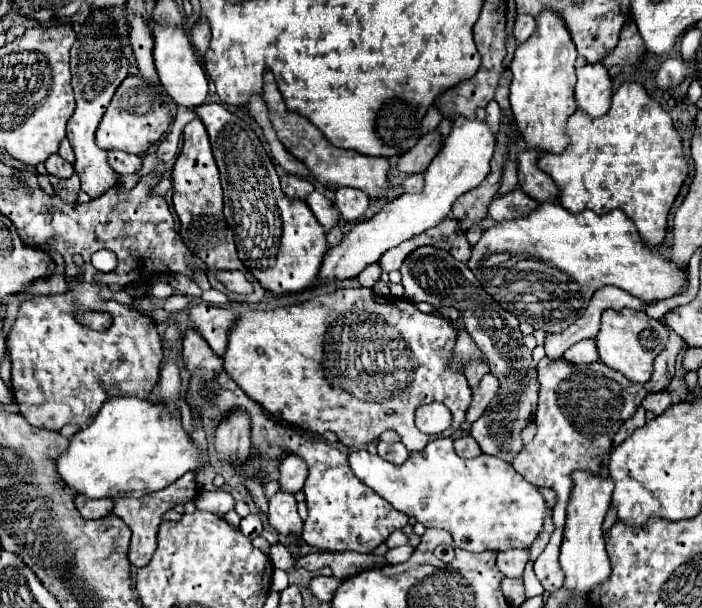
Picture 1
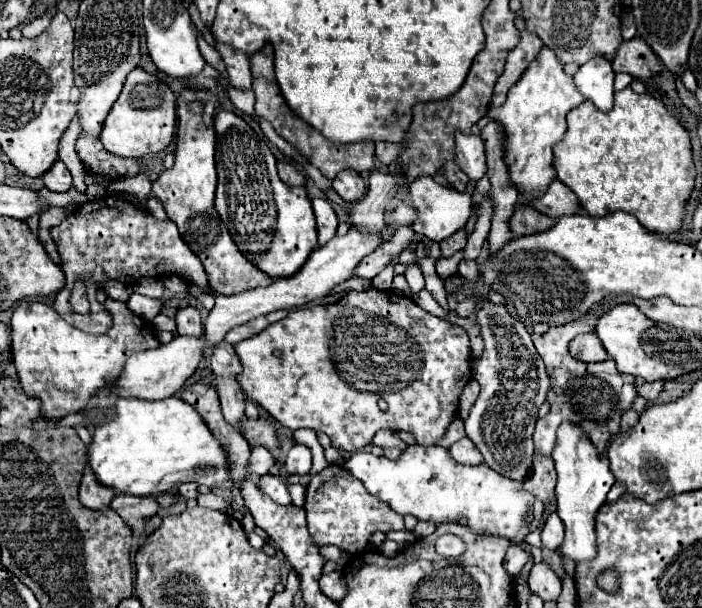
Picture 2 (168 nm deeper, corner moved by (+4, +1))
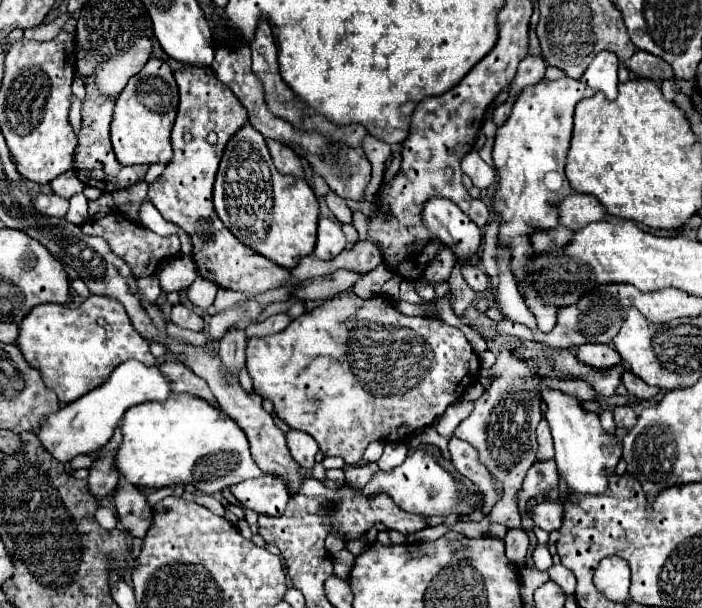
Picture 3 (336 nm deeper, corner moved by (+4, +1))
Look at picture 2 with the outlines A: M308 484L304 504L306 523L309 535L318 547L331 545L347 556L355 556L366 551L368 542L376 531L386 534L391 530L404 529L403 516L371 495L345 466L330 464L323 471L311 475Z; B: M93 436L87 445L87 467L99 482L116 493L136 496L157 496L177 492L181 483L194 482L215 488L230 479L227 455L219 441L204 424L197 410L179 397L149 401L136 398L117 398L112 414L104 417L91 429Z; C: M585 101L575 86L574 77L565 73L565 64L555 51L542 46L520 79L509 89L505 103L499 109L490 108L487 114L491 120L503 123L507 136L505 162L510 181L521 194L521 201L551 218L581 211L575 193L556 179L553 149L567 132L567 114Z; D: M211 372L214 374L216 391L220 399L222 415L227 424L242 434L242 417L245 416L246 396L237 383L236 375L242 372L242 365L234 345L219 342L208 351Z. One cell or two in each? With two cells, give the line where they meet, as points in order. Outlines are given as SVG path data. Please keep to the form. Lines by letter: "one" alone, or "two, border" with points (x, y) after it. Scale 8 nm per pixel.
A: one
B: one
C: two, border (555, 179), (538, 196), (534, 196), (526, 202)
D: one

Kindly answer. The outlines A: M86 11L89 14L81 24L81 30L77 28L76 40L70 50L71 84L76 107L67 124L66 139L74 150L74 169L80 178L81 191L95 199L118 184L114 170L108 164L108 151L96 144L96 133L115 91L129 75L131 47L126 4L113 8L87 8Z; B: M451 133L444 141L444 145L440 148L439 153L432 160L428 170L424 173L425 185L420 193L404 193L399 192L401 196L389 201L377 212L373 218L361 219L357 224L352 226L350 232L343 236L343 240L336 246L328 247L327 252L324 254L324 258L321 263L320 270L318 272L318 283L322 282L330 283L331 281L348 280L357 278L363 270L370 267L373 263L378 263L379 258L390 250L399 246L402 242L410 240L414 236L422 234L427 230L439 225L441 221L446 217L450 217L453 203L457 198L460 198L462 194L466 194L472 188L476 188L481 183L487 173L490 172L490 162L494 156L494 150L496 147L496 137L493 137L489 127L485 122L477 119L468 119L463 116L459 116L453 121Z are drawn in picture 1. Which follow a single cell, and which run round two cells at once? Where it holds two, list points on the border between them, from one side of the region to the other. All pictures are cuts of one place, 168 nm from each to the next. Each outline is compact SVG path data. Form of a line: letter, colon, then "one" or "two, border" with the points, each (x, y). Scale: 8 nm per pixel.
A: one
B: one

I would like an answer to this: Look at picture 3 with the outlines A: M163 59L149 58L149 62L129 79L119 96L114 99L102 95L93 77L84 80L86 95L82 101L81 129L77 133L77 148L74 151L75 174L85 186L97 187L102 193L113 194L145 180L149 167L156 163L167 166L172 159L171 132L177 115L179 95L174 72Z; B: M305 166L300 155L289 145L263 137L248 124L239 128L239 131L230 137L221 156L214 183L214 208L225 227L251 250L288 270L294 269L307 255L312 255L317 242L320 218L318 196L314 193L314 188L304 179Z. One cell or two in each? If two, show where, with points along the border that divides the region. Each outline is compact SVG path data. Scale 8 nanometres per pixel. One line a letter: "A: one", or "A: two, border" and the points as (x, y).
A: two, border (115, 99), (109, 124), (109, 138), (115, 157), (122, 164), (143, 163), (149, 166)
B: two, border (266, 138), (266, 147), (274, 166), (282, 173), (303, 177)

